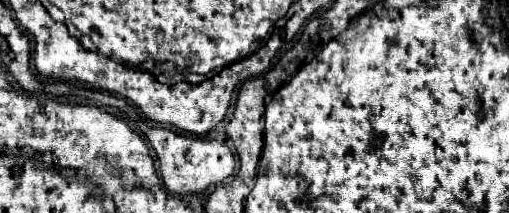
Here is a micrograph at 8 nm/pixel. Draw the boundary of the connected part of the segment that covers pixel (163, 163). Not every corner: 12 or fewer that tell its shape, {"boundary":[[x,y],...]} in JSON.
{"boundary":[[150,128],[170,194],[234,174],[222,142]]}

